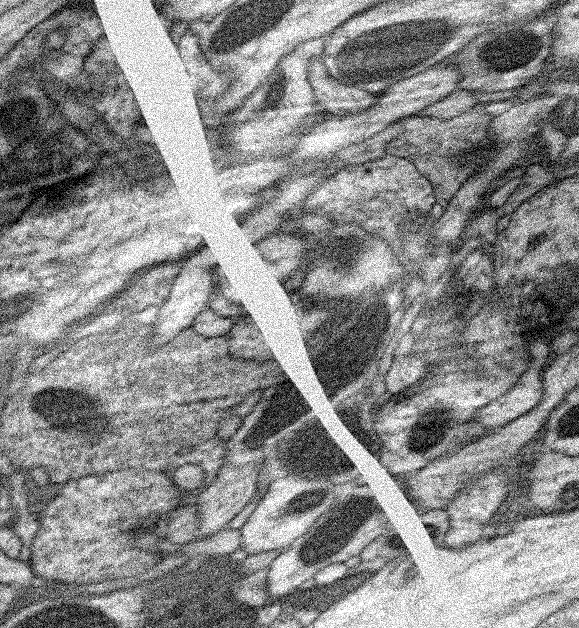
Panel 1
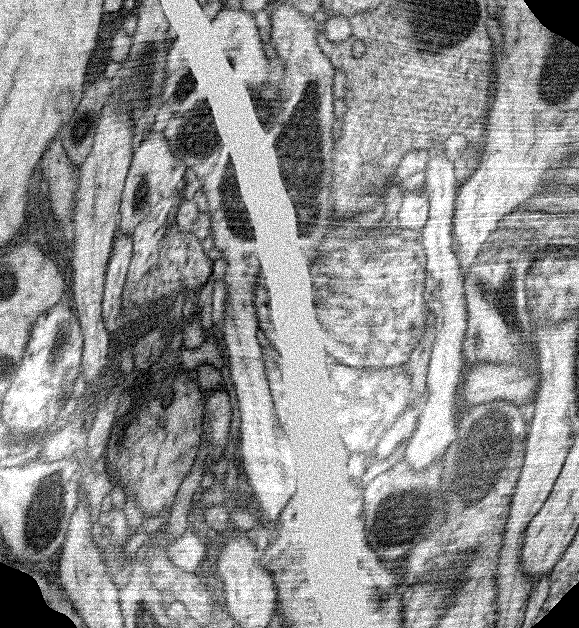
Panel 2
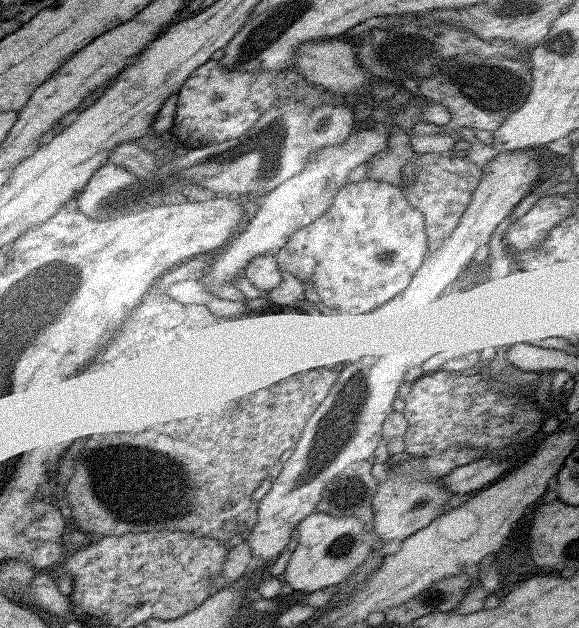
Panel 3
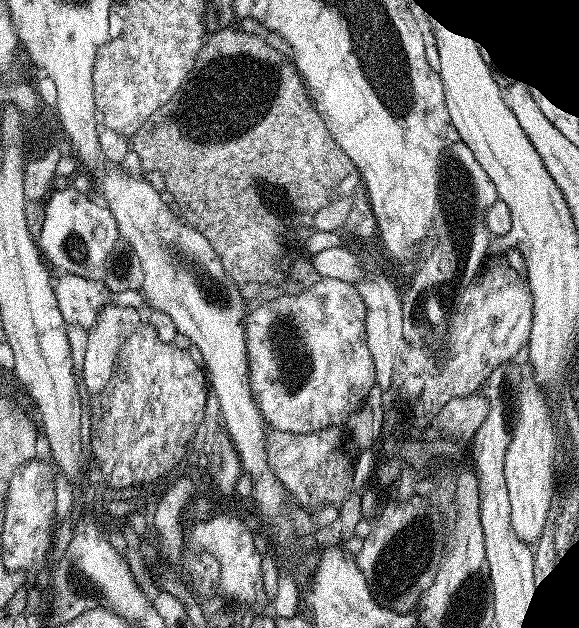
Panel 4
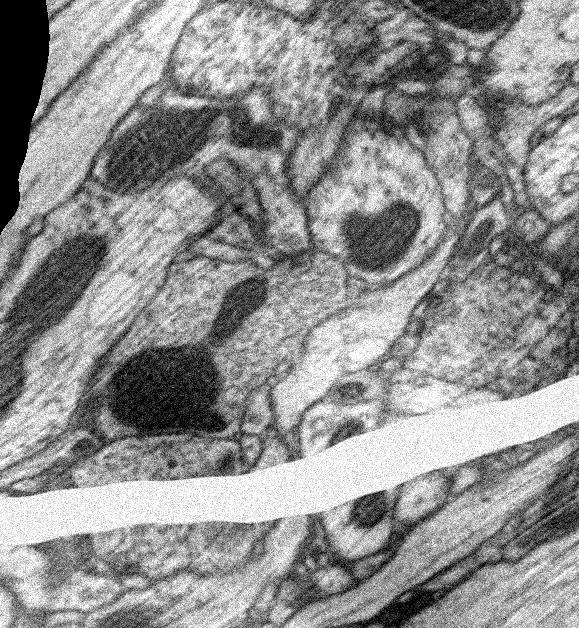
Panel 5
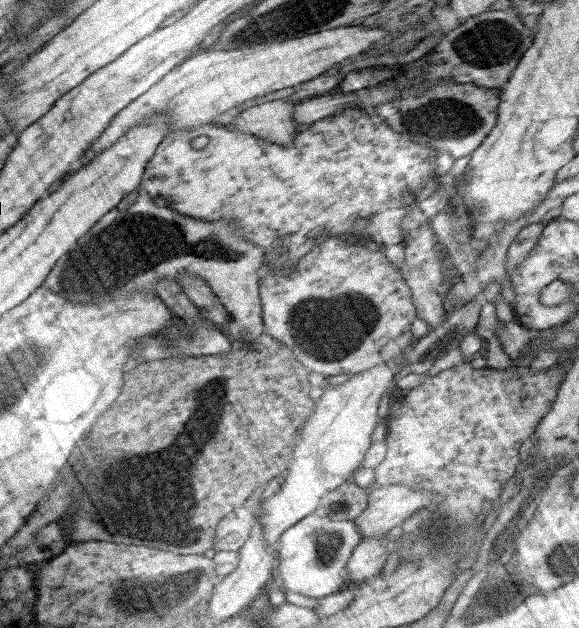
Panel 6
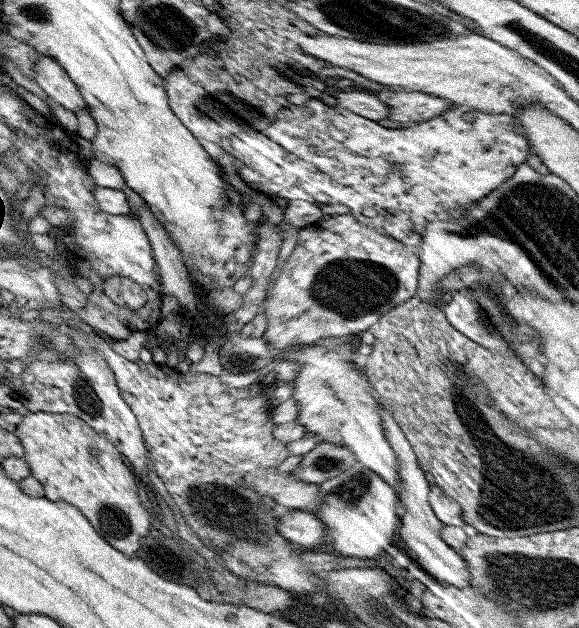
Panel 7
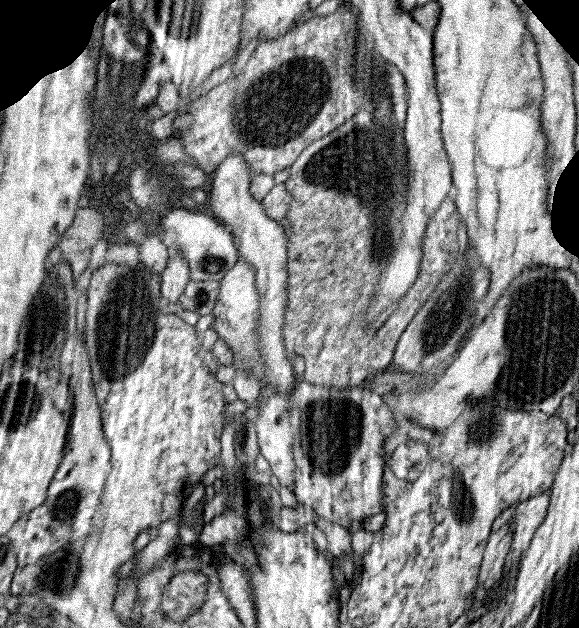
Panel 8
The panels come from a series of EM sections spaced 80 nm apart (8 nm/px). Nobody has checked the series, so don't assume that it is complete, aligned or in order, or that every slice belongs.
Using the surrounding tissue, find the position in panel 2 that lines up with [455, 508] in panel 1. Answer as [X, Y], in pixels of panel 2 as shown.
[80, 171]

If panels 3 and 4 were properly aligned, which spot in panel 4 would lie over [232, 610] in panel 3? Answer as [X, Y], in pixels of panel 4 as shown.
[70, 113]

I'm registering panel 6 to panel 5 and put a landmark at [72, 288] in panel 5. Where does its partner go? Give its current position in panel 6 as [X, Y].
[23, 382]

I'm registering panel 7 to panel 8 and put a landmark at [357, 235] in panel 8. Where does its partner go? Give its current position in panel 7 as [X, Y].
[462, 440]

